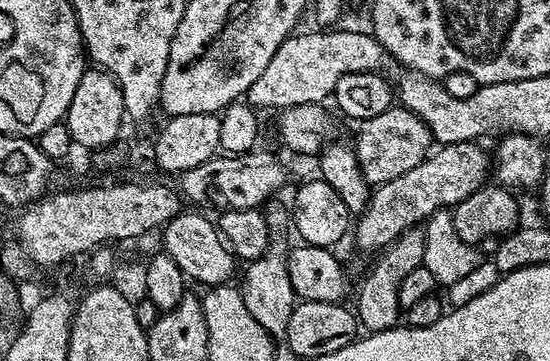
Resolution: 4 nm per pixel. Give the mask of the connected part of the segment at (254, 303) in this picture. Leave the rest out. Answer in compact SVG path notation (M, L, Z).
M273 197L263 206L262 212L265 217L267 235L266 250L261 257L245 266L246 271L242 285L240 284L244 307L248 308L256 323L264 327L266 333L272 337L285 336L296 304L294 288L286 265L287 255L291 251L294 239L292 215L289 208L287 206L285 208L278 200L279 198Z

